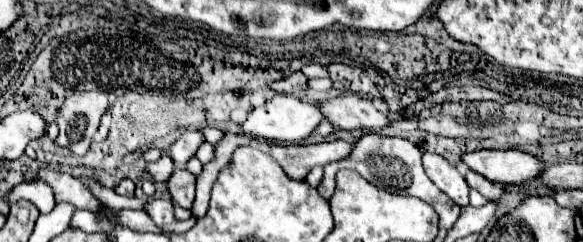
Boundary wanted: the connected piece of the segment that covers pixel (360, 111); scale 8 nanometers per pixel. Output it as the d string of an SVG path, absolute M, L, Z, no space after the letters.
M346 94L326 100L320 104L320 110L326 120L330 120L336 128L342 130L354 130L354 128L378 130L392 124L394 120L390 112L382 114L370 100L360 98L358 94Z

